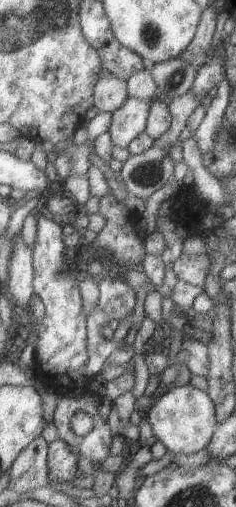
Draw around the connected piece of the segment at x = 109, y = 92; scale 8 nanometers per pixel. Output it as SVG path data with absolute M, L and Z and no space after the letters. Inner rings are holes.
M103 72L94 84L93 106L99 112L112 113L126 101L128 96L124 80Z

